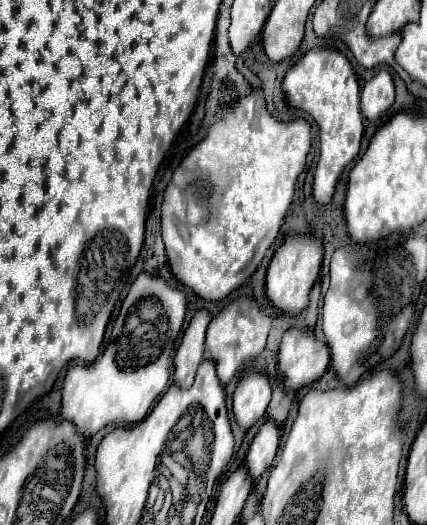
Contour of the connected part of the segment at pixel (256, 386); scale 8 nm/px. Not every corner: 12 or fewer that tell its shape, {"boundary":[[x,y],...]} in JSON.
{"boundary":[[244,372],[232,394],[236,422],[248,430],[270,402],[268,376]]}

